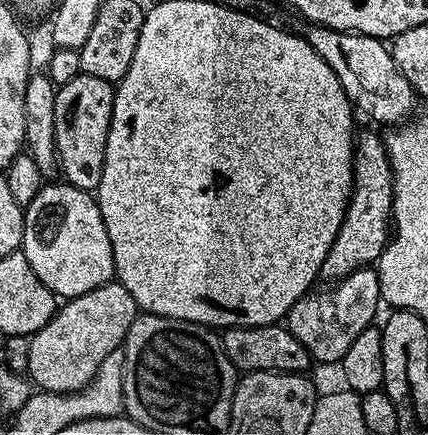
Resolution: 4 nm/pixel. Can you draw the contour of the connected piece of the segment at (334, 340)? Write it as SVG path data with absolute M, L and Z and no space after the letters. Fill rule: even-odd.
M374 266L362 267L349 273L349 277L323 289L327 291L319 290L312 290L295 302L286 317L285 326L293 333L293 337L297 337L297 341L301 341L301 345L305 345L316 364L339 365L345 353L349 353L353 341L357 341L360 333L365 333L365 329L376 322L375 314L381 308L383 297L379 273Z

